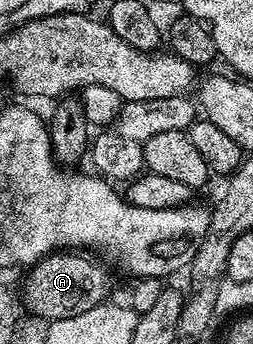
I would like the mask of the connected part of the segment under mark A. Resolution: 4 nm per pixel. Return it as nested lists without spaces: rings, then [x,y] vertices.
[[[54,252],[46,254],[39,262],[34,262],[29,275],[25,278],[25,287],[21,294],[25,297],[25,306],[37,318],[51,324],[55,320],[67,320],[79,312],[96,311],[97,307],[106,301],[109,289],[113,286],[113,278],[109,275],[110,267],[100,257],[89,252]]]

